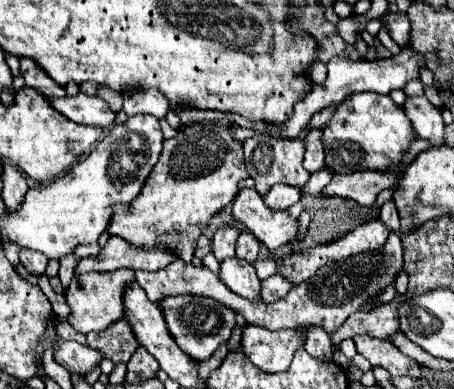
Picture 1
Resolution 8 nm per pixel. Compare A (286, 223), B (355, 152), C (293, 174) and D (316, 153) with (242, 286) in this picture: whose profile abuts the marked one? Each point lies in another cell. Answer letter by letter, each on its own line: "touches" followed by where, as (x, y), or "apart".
A: apart
B: apart
C: apart
D: apart

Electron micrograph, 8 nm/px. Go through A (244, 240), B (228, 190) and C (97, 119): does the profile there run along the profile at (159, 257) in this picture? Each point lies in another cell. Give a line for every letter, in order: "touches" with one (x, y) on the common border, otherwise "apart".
A: apart
B: touches (144, 249)
C: apart

